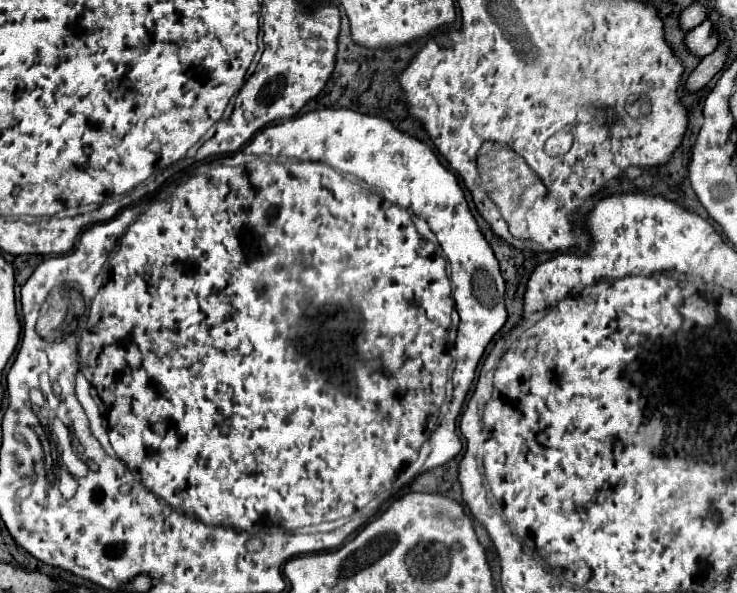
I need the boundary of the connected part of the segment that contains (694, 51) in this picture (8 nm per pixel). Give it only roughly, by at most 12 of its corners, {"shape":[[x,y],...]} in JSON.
{"shape":[[703,21],[685,35],[695,57],[713,53],[719,45],[711,21]]}

